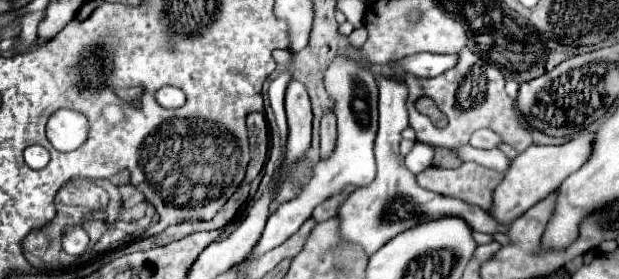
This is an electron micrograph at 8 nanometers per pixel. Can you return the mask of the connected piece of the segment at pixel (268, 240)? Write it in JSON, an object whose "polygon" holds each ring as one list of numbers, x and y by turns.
{"polygon":[[335,59,329,69,325,71,325,89,329,91,329,97,335,101,333,113,337,115,337,141,335,149,329,153,329,157,319,159,313,167,311,179,301,187,297,197,293,197,287,203,281,203,267,219,265,231,253,249,251,257,257,257,269,249,279,247,283,241,287,241,291,235,297,233,297,229,311,217,313,209,327,201,333,195,343,193,347,187,365,187,375,179,375,157,373,157,373,141,377,135,377,81,371,75,371,71,357,63,355,59]]}

